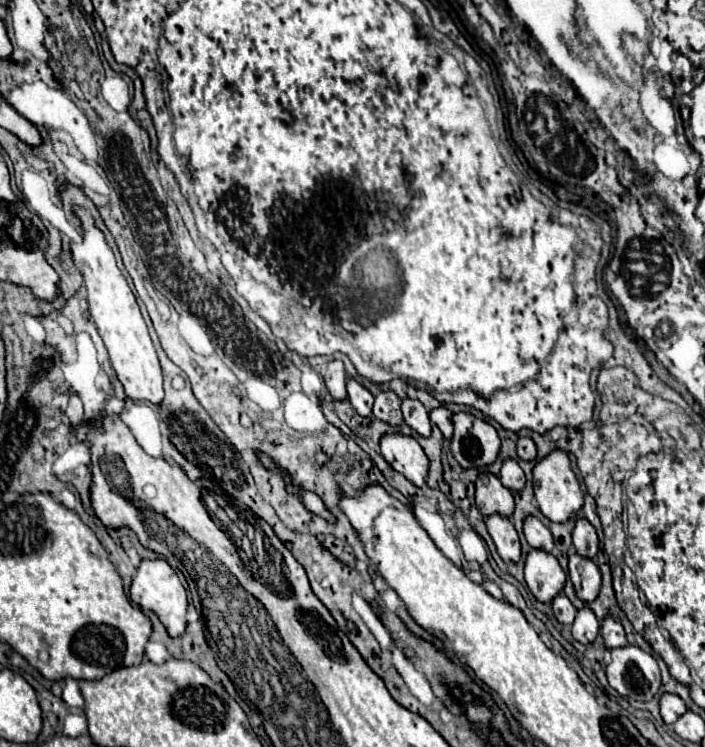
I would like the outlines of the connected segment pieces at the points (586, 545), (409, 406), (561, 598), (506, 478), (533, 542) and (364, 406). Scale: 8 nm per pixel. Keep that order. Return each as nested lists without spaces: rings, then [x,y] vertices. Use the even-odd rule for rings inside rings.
[[[577,519],[575,531],[573,531],[573,549],[587,559],[593,559],[599,551],[599,539],[593,529],[593,525],[587,519]]]
[[[403,399],[401,401],[401,409],[403,409],[403,417],[405,423],[417,431],[423,437],[431,435],[431,421],[429,421],[429,413],[427,409],[421,405],[421,401],[413,401],[413,399]]]
[[[559,593],[559,595],[553,599],[551,607],[553,607],[553,613],[555,613],[555,617],[557,617],[559,623],[571,625],[571,623],[575,621],[575,613],[577,613],[577,611],[575,611],[575,607],[571,605],[571,601],[567,599],[565,593]]]
[[[507,459],[501,467],[501,475],[499,475],[501,483],[509,489],[509,491],[521,491],[525,487],[525,473],[523,469],[513,461],[513,459]]]
[[[527,517],[525,527],[523,527],[525,539],[533,549],[545,549],[547,553],[553,551],[553,535],[551,531],[537,519],[537,517]]]
[[[349,379],[349,381],[347,381],[347,399],[351,401],[353,409],[355,409],[361,417],[371,415],[373,395],[371,395],[361,383],[357,383],[355,379]]]

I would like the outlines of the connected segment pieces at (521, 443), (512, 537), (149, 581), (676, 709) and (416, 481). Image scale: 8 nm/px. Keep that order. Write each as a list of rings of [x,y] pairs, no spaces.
[[[525,437],[525,439],[519,439],[517,441],[517,455],[523,459],[523,461],[533,461],[537,457],[537,449],[535,449],[535,443]]]
[[[491,515],[485,519],[487,531],[495,541],[495,547],[501,555],[503,561],[517,563],[521,559],[521,545],[519,545],[519,535],[513,527],[513,523],[501,515]]]
[[[165,559],[155,561],[141,561],[137,575],[133,577],[131,585],[131,601],[141,607],[143,611],[151,611],[159,617],[163,627],[171,637],[179,637],[185,631],[185,611],[187,611],[187,593],[177,577],[177,573],[171,569],[171,565]]]
[[[665,693],[661,697],[661,717],[667,725],[673,725],[683,713],[687,711],[683,699],[679,695],[671,695],[671,693]]]
[[[385,435],[381,439],[381,455],[395,471],[405,475],[415,487],[423,487],[427,483],[429,459],[413,437]]]

